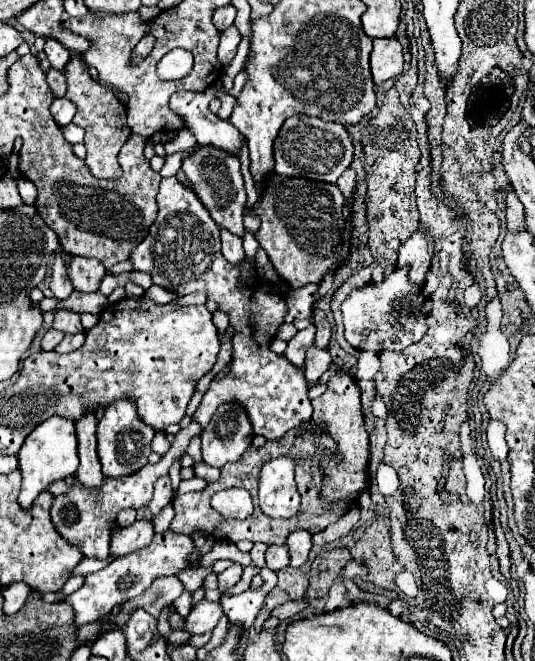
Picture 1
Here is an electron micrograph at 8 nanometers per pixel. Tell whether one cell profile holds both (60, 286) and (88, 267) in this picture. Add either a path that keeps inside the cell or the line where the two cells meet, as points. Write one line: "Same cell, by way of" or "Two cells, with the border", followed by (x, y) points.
Two cells, with the border (70, 254), (70, 259), (67, 263), (66, 270), (70, 282), (73, 284), (74, 290)

